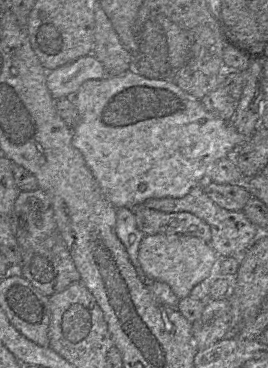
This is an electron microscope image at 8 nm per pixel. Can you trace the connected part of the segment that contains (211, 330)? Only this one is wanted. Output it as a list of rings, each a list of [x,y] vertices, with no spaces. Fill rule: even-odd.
[[[228,298],[207,299],[202,316],[192,323],[198,351],[230,335],[231,306]]]

